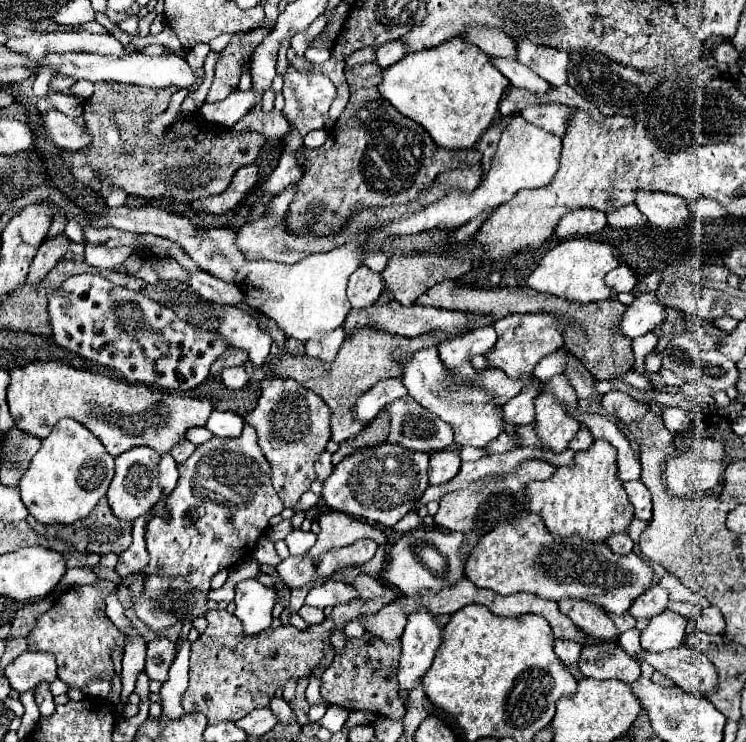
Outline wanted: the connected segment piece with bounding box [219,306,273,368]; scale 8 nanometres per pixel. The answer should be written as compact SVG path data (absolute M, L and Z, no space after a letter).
M221 306L219 332L223 334L229 346L245 350L249 362L255 368L265 364L273 340L263 330L259 330L255 318L247 316L243 310L235 306Z

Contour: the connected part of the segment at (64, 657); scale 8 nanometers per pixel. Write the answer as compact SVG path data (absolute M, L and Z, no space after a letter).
M99 580L97 584L69 588L43 616L39 616L35 628L27 636L27 650L51 652L55 656L59 678L69 688L81 690L91 680L111 680L115 676L113 650L123 650L127 636L107 618L105 598L117 588L119 584L111 580Z

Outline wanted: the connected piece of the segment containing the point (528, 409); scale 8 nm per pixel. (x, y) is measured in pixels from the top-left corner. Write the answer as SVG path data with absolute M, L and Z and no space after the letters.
M523 388L523 392L519 392L519 396L511 398L505 406L503 406L503 414L509 422L513 422L515 426L521 424L531 424L535 422L535 398L539 392L535 392L535 388Z

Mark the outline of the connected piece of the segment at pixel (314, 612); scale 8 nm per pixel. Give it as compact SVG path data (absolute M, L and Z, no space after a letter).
M303 606L301 610L299 610L299 616L307 622L307 624L319 624L319 622L323 622L323 610L319 610L319 608L311 608L311 606Z

